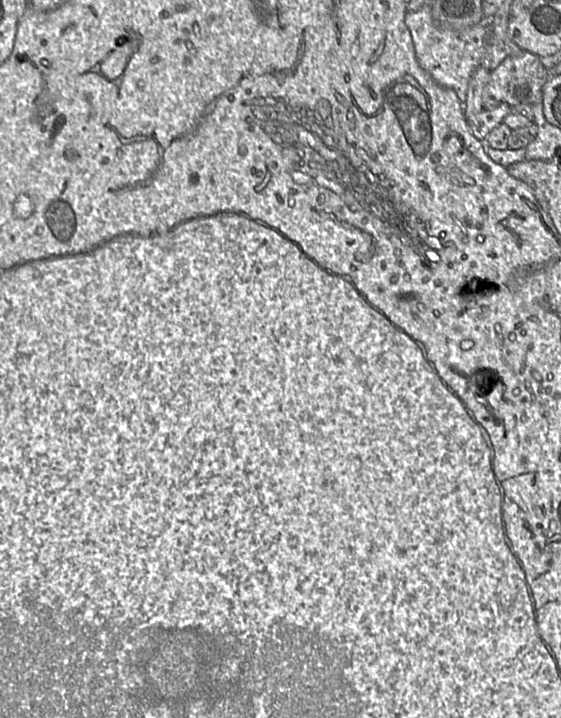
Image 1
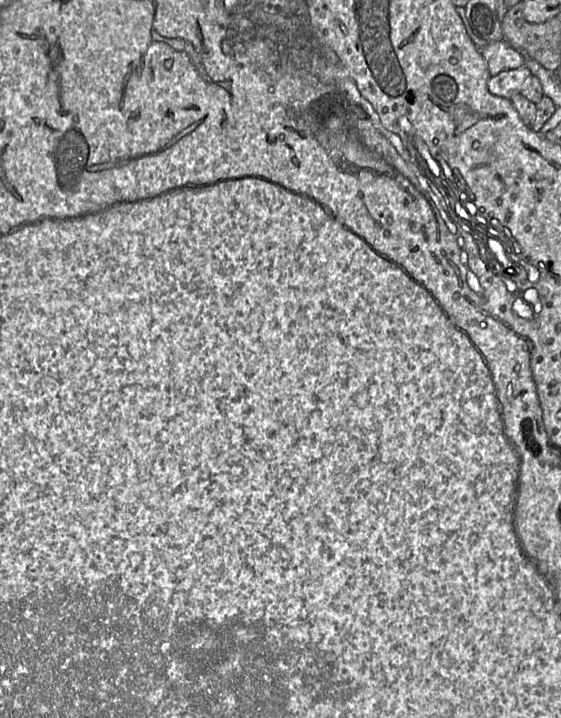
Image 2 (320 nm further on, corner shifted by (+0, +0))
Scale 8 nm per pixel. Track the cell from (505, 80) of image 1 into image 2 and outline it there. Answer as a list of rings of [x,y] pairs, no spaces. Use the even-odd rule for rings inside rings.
[[[506,40],[495,41],[481,50],[490,76],[517,69],[526,64],[524,57]]]

